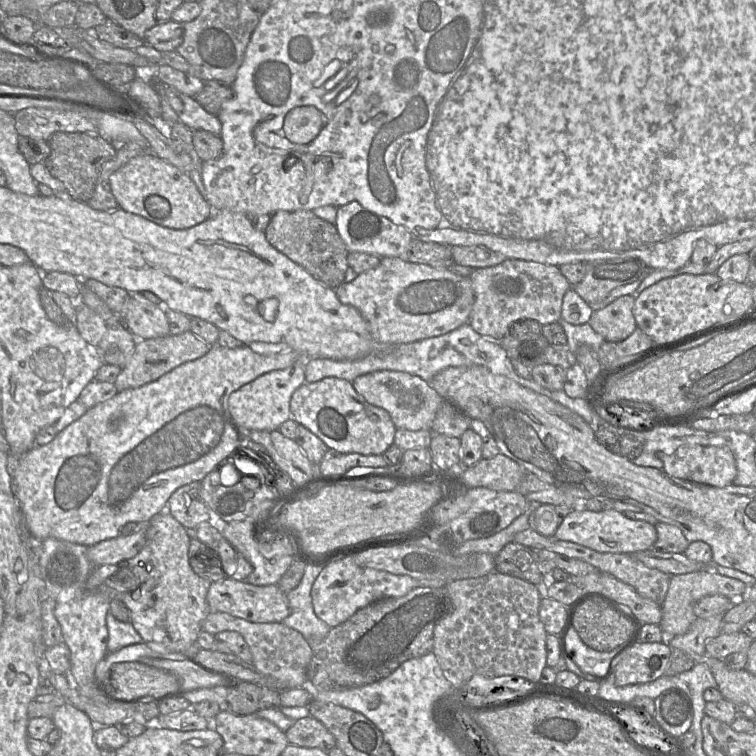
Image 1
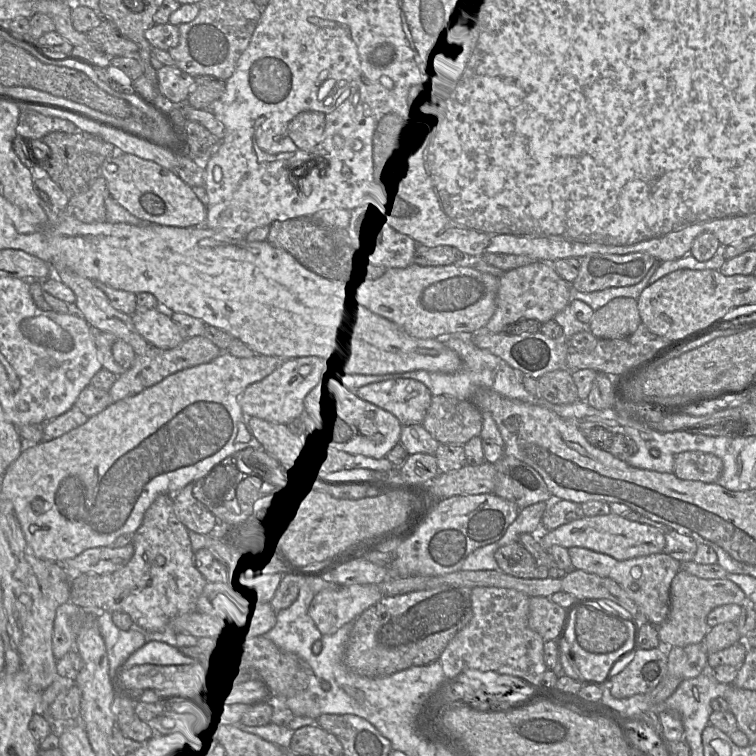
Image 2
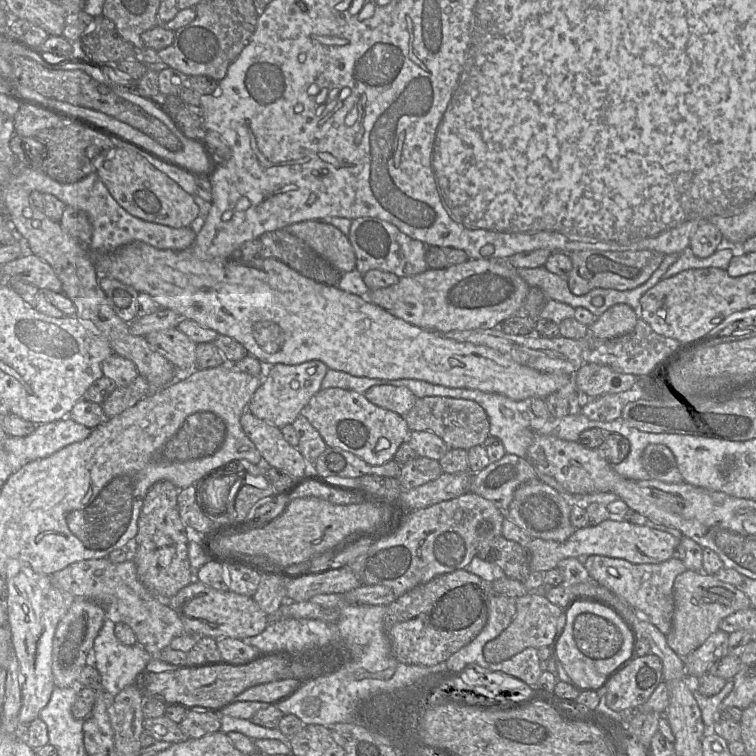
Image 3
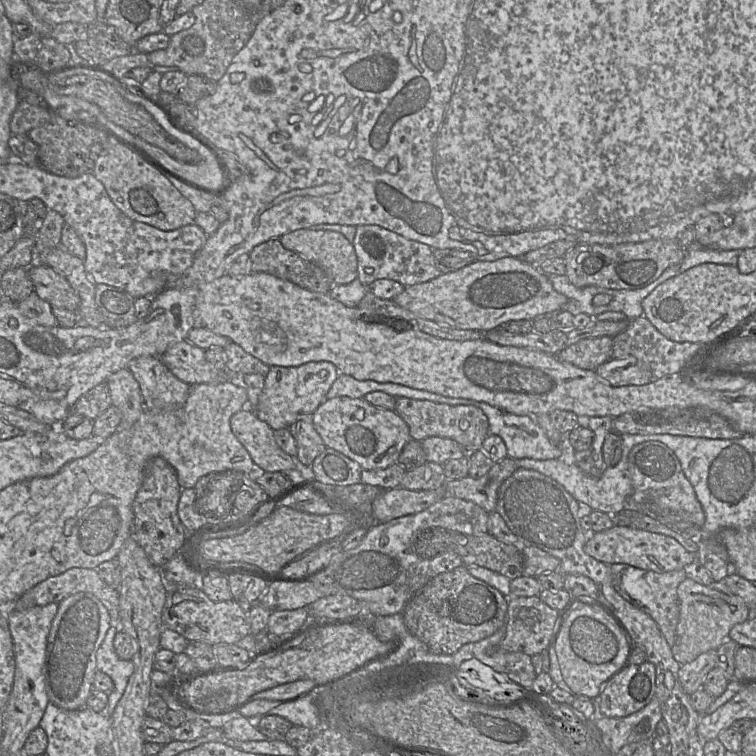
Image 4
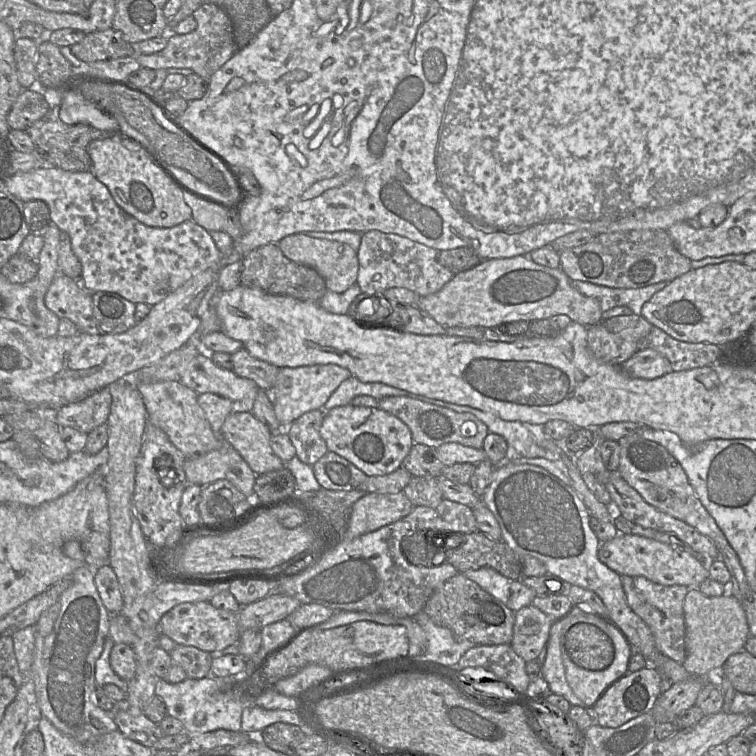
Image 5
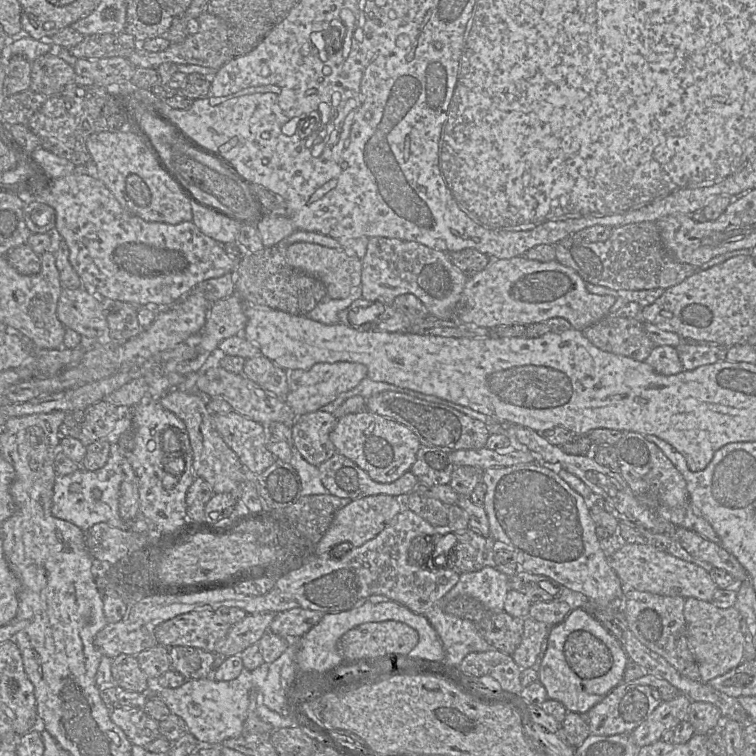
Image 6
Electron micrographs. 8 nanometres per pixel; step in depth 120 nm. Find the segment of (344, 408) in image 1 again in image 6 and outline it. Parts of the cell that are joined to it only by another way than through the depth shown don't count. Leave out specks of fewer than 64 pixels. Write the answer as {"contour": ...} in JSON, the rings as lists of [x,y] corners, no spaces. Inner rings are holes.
{"contour":[[[370,411],[352,413],[337,420],[330,433],[337,453],[347,457],[379,483],[391,483],[410,471],[421,447],[418,437],[404,425]]]}

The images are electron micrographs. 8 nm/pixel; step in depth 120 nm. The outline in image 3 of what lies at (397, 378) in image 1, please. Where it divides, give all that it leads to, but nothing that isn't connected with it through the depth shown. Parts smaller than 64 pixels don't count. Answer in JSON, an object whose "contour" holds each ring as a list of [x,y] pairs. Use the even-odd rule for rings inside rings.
{"contour":[[[392,385],[372,386],[364,395],[371,403],[393,411],[404,419],[418,399],[407,387]]]}

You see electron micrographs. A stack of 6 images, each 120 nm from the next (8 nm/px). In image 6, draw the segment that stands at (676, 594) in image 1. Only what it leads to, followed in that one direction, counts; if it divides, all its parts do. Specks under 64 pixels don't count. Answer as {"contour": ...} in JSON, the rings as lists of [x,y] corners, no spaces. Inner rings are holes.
{"contour":[[[687,598],[684,604],[684,618],[688,648],[698,664],[700,681],[707,683],[734,669],[744,660],[741,617],[735,607],[722,609],[712,602]]]}

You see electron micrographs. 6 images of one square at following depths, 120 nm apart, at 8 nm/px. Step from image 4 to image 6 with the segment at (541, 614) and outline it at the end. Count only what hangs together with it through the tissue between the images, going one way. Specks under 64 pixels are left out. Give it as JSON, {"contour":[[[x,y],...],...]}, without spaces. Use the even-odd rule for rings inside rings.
{"contour":[[[530,616],[523,619],[523,635],[519,646],[511,655],[521,670],[531,668],[540,653],[543,640],[550,631],[548,624]]]}

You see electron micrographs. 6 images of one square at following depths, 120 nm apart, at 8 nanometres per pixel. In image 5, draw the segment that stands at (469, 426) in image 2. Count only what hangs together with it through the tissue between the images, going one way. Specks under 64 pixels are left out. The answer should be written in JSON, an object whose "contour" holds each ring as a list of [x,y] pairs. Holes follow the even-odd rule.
{"contour":[[[388,396],[378,400],[378,408],[382,409],[404,422],[410,429],[413,443],[425,444],[432,448],[445,443],[459,443],[463,446],[482,449],[489,430],[476,416],[470,413],[459,413],[451,409],[436,406],[417,399],[404,396]],[[466,421],[472,421],[477,426],[477,433],[473,437],[465,437],[461,433],[461,426]]]}

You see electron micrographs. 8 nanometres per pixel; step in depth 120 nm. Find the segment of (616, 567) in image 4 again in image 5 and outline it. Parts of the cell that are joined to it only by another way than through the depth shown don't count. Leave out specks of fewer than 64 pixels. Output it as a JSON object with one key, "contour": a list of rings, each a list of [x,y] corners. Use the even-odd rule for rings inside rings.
{"contour":[[[620,575],[620,578],[628,606],[649,627],[657,650],[682,665],[686,658],[683,604],[689,588],[660,585],[643,576]]]}

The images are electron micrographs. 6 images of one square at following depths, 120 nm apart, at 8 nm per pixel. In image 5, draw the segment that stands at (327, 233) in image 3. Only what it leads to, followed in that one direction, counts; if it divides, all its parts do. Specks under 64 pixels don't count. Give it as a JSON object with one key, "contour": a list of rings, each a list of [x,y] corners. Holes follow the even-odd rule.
{"contour":[[[296,233],[284,237],[278,245],[285,257],[291,261],[315,269],[324,278],[327,289],[330,291],[342,293],[357,283],[358,254],[345,243]]]}

